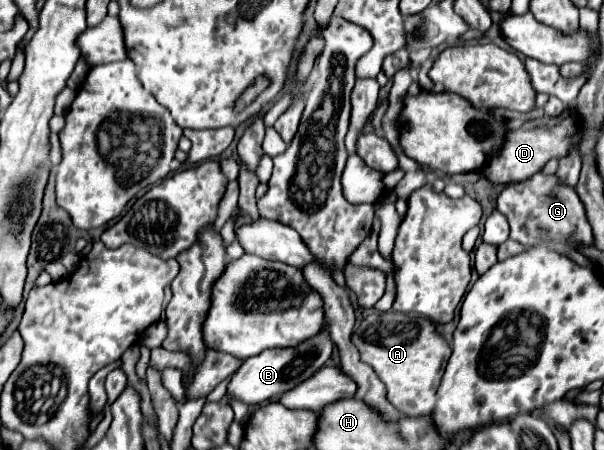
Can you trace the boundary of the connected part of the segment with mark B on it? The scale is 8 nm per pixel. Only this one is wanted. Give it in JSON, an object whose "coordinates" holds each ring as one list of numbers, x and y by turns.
{"coordinates":[[324,326,316,336,304,340,302,344,294,346,294,348,268,348,264,352,260,352,258,356,246,358,242,362,242,366,238,368,238,372,234,374,234,378,228,384,228,394,246,404,260,404,268,398,280,396,284,394,284,390,294,388,296,384,304,382,308,376,312,376,316,370,320,370,320,366,326,364,326,360,332,354,332,340,330,340,330,332]]}

